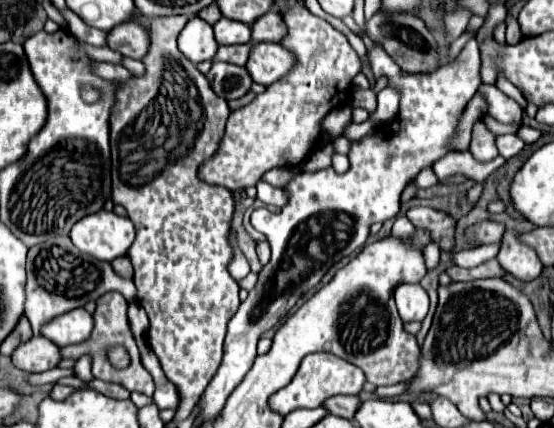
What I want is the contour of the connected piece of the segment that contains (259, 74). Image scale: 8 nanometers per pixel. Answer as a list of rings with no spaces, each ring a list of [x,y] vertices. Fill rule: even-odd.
[[[255,43],[249,51],[249,63],[245,69],[251,79],[261,85],[271,85],[281,79],[295,63],[295,57],[283,49],[279,43]]]

